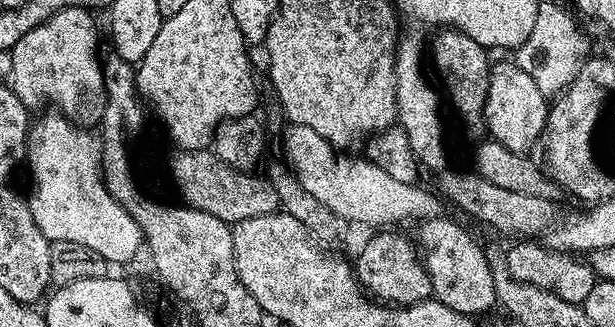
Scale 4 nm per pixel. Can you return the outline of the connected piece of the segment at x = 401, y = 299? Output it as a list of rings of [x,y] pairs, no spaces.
[[[380,230],[360,248],[354,259],[354,271],[360,287],[373,301],[389,306],[417,304],[432,296],[432,283],[424,269],[421,253],[411,239],[399,236],[396,230]]]

